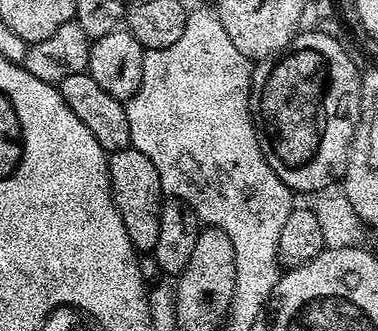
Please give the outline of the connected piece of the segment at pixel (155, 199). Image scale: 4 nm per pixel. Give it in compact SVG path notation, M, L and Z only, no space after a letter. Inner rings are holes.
M130 147L108 155L107 172L111 175L111 193L121 214L121 222L125 222L125 234L129 234L129 242L133 242L136 252L140 254L154 253L157 234L161 234L159 215L163 212L165 199L157 166L153 166L153 162L149 162L141 150Z

